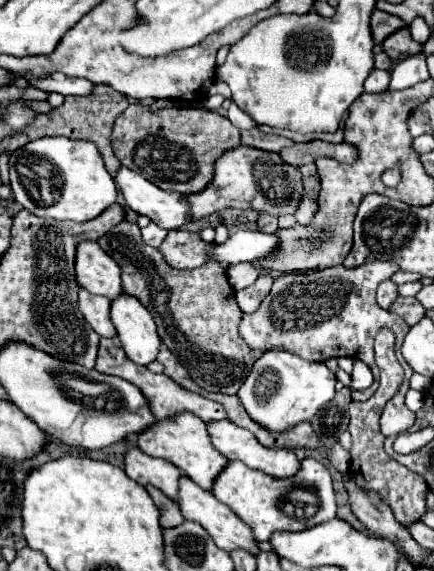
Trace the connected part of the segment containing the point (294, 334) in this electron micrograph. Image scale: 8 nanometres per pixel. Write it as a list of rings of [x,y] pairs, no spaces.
[[[376,260],[362,264],[358,268],[344,268],[344,266],[332,266],[324,270],[312,270],[304,274],[282,274],[274,280],[272,292],[264,298],[262,306],[254,314],[246,314],[240,322],[240,334],[246,340],[246,344],[254,350],[272,350],[276,346],[286,348],[288,352],[312,360],[312,362],[324,362],[334,356],[352,356],[362,360],[372,371],[373,384],[366,390],[352,391],[351,396],[355,401],[365,401],[373,396],[379,386],[379,368],[376,368],[370,354],[374,354],[374,334],[380,328],[390,328],[396,334],[396,356],[398,362],[404,368],[404,380],[402,388],[388,400],[382,418],[380,418],[380,430],[384,436],[396,436],[404,430],[408,430],[414,424],[414,412],[410,412],[404,404],[404,396],[408,392],[408,380],[412,376],[412,368],[406,364],[406,360],[400,354],[400,346],[404,336],[408,334],[410,326],[402,322],[400,316],[394,316],[388,310],[382,310],[376,300],[376,286],[390,278],[394,272],[398,272],[398,264],[390,260]]]

